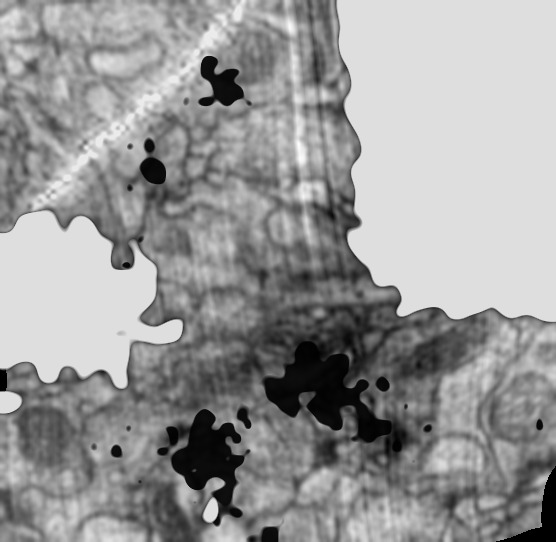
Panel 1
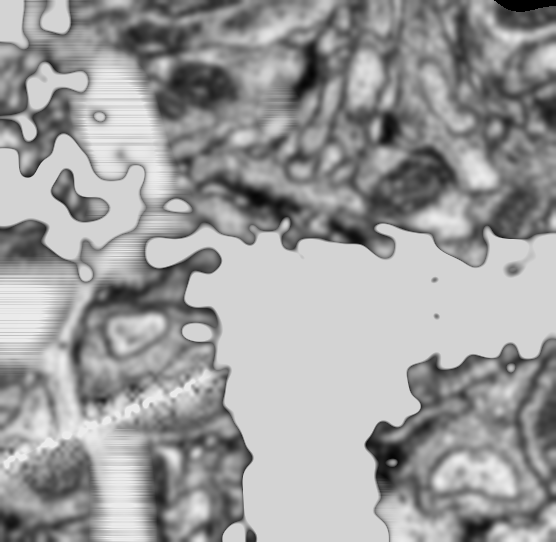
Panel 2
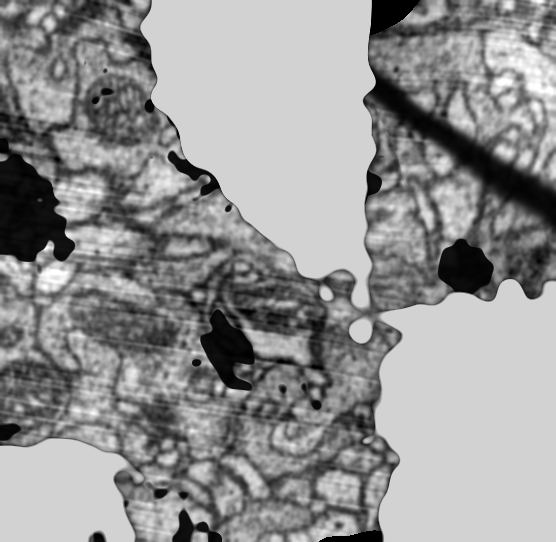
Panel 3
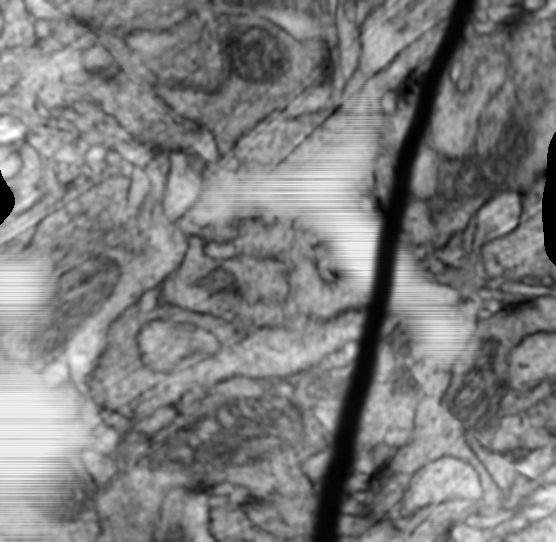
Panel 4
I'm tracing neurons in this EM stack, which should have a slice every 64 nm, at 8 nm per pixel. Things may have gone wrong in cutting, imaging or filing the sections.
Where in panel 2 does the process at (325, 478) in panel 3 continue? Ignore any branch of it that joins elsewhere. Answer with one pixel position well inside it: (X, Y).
(195, 509)

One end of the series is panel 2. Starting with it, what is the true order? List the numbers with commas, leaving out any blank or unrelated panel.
2, 4, 1, 3

